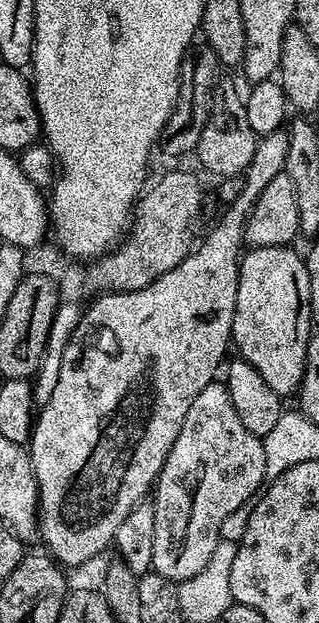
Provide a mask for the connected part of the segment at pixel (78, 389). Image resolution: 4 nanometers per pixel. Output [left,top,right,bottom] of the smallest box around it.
[28,128,288,569]

